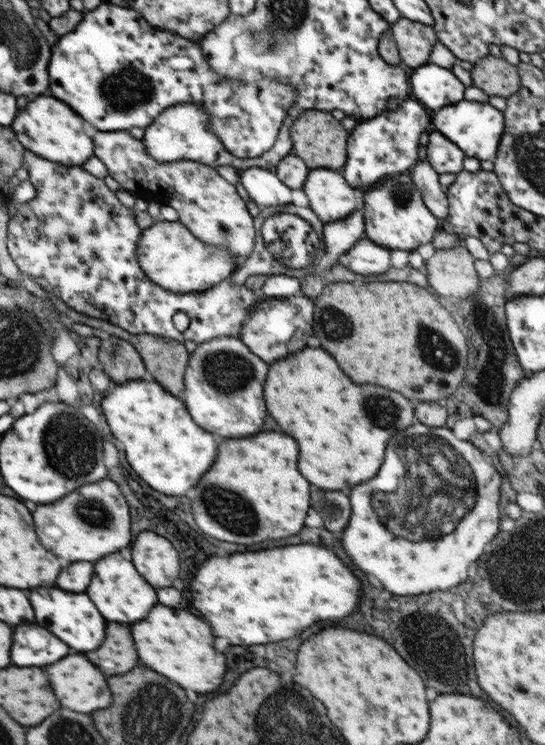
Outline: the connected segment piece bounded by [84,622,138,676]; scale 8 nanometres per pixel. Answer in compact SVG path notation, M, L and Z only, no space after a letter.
M110 622L110 632L106 632L106 644L102 644L102 648L94 652L86 652L84 656L88 660L94 660L94 664L98 664L102 672L106 672L106 676L124 674L132 670L138 662L128 626L116 622Z

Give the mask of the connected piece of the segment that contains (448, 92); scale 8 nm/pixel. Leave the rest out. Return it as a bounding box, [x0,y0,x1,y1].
[410,63,467,111]

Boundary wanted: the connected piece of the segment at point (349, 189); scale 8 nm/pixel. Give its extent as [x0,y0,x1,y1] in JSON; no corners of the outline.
[301,169,358,223]

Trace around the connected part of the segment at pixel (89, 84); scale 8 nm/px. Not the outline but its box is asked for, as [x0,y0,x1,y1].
[49,3,299,158]

